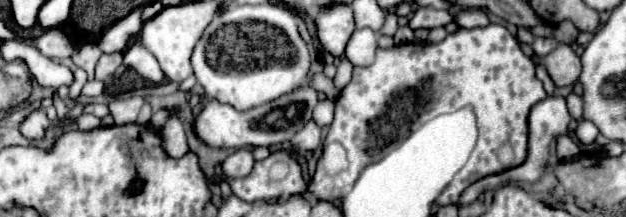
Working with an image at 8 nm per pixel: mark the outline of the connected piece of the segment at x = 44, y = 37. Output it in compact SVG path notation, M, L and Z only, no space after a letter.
M61 30L43 32L41 36L37 36L33 48L37 48L47 58L67 58L73 54L73 46Z

